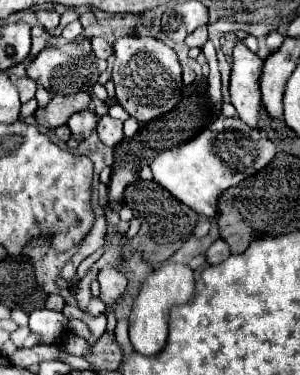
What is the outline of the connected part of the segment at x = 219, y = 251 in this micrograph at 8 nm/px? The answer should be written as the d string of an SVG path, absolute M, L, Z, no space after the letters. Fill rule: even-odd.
M219 238L219 240L215 240L209 246L209 250L205 252L205 256L207 256L207 262L209 264L221 264L223 260L227 260L231 256L231 252L229 252L229 246Z

